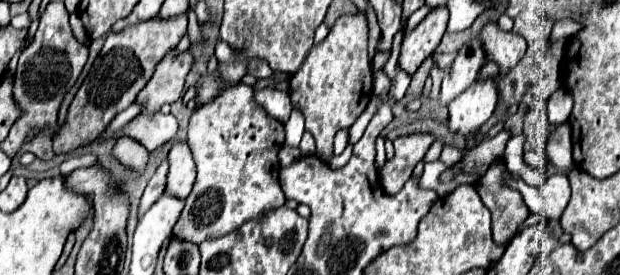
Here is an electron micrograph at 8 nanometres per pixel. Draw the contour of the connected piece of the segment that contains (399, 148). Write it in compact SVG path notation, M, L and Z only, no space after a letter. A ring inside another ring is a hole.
M415 133L407 137L397 137L393 141L395 155L379 171L379 179L385 193L395 195L405 185L405 181L413 173L413 167L425 157L433 141L435 137L429 133Z

